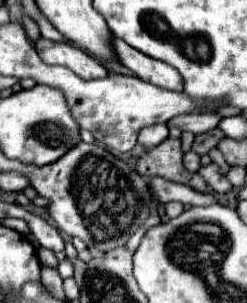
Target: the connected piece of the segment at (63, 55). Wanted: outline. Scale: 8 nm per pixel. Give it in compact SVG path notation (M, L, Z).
M40 37L36 41L36 51L44 63L68 67L82 79L100 79L100 77L108 75L108 71L96 59L86 55L82 49L70 47L68 43L54 43L54 41Z

